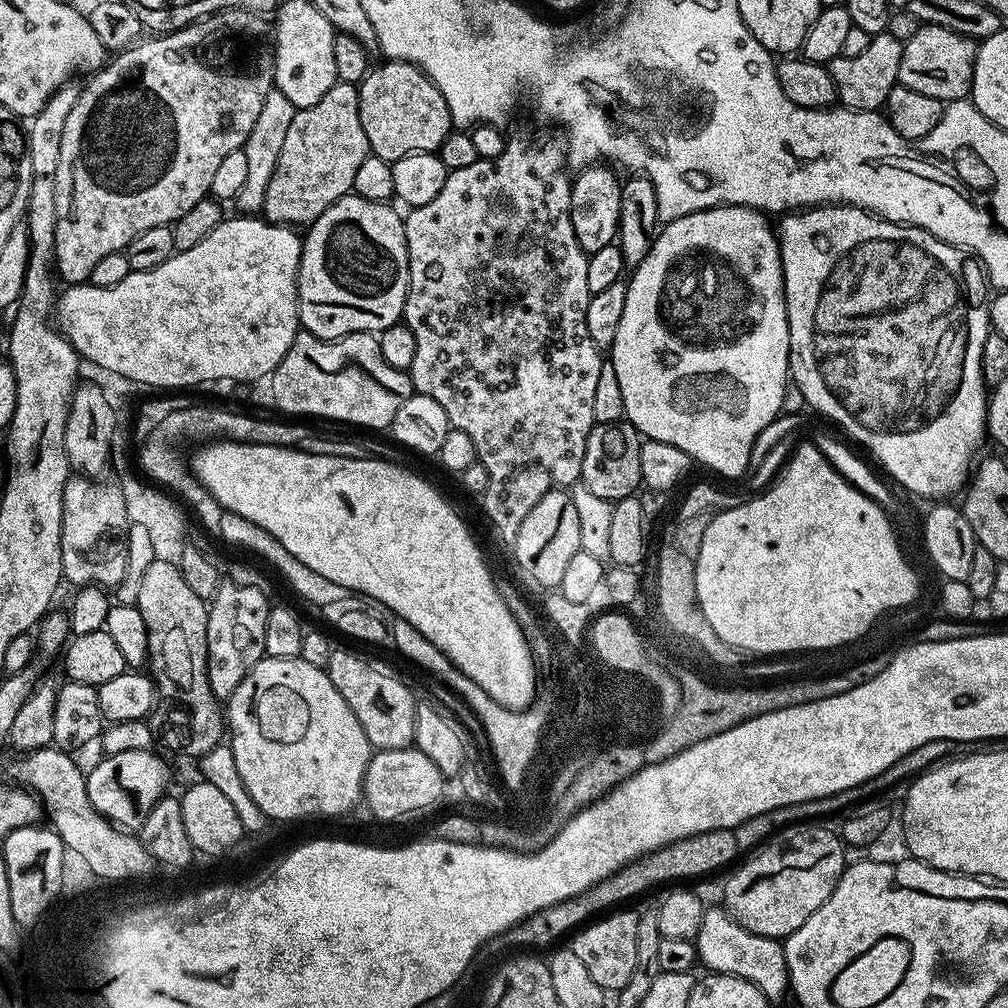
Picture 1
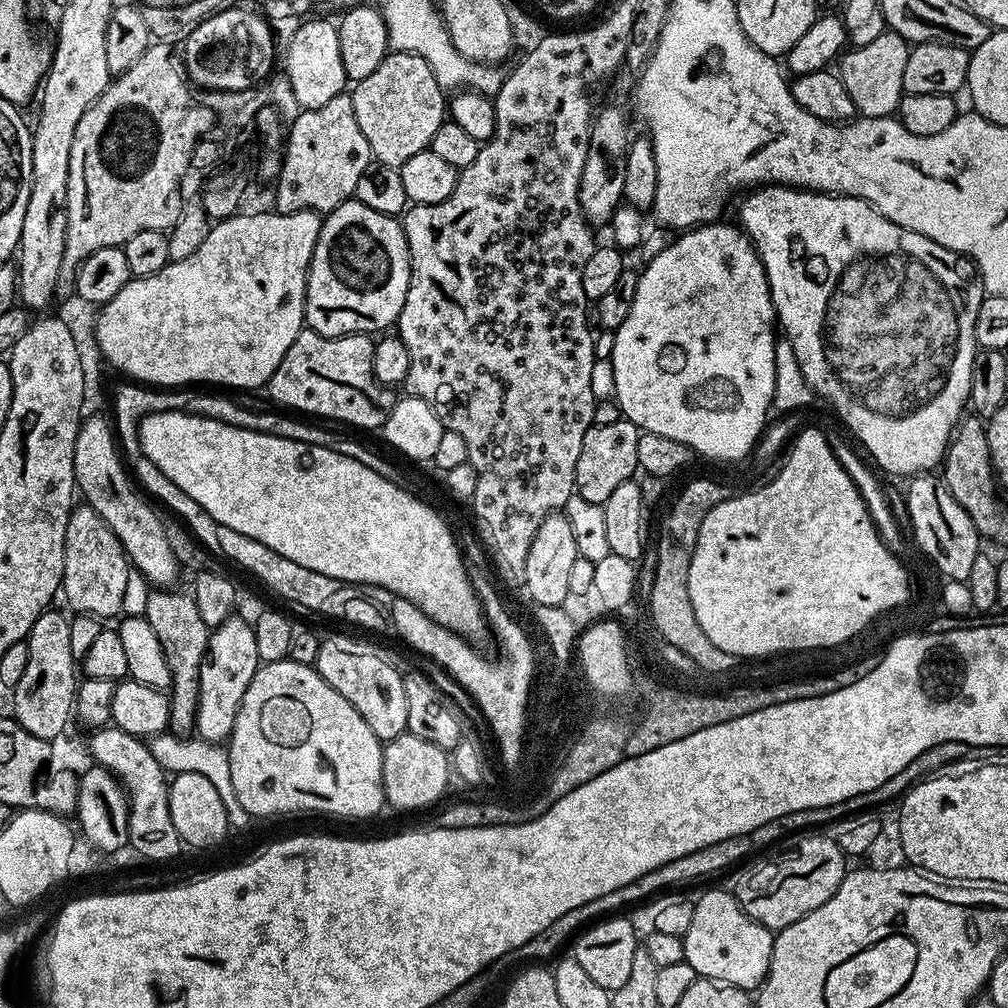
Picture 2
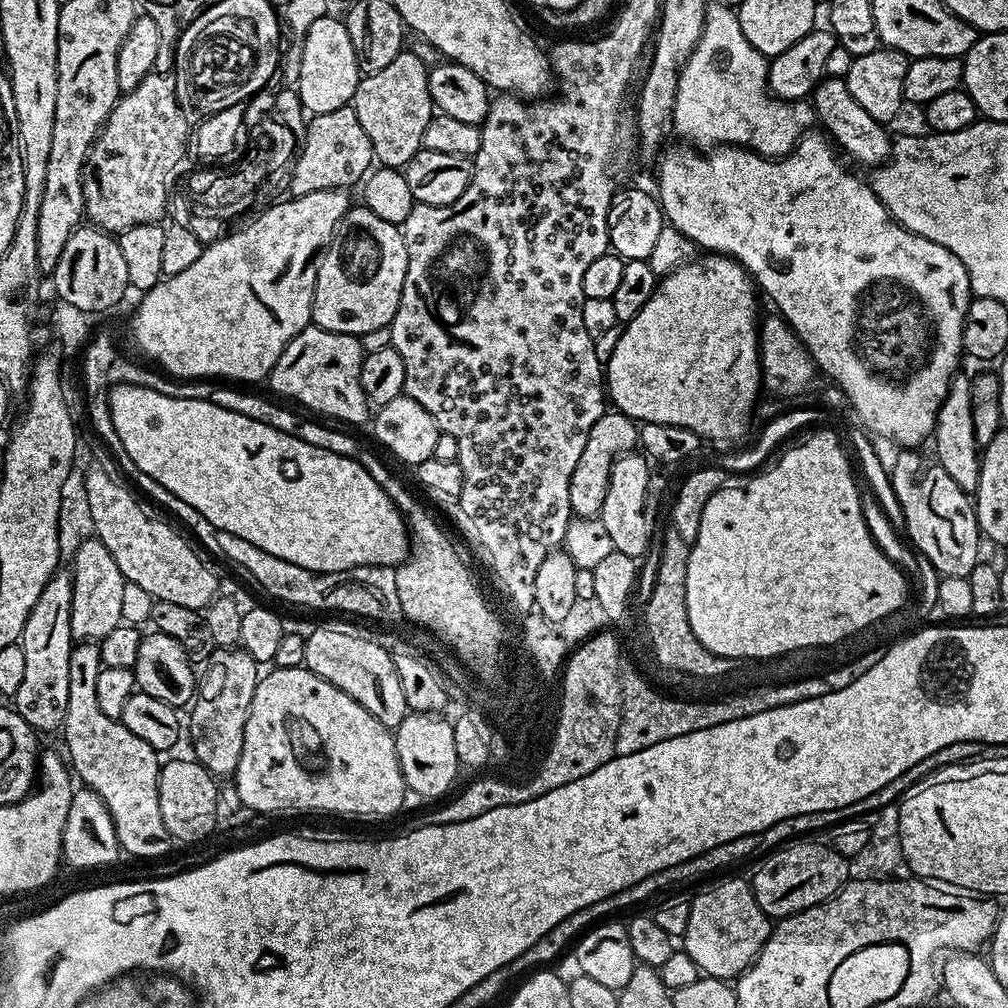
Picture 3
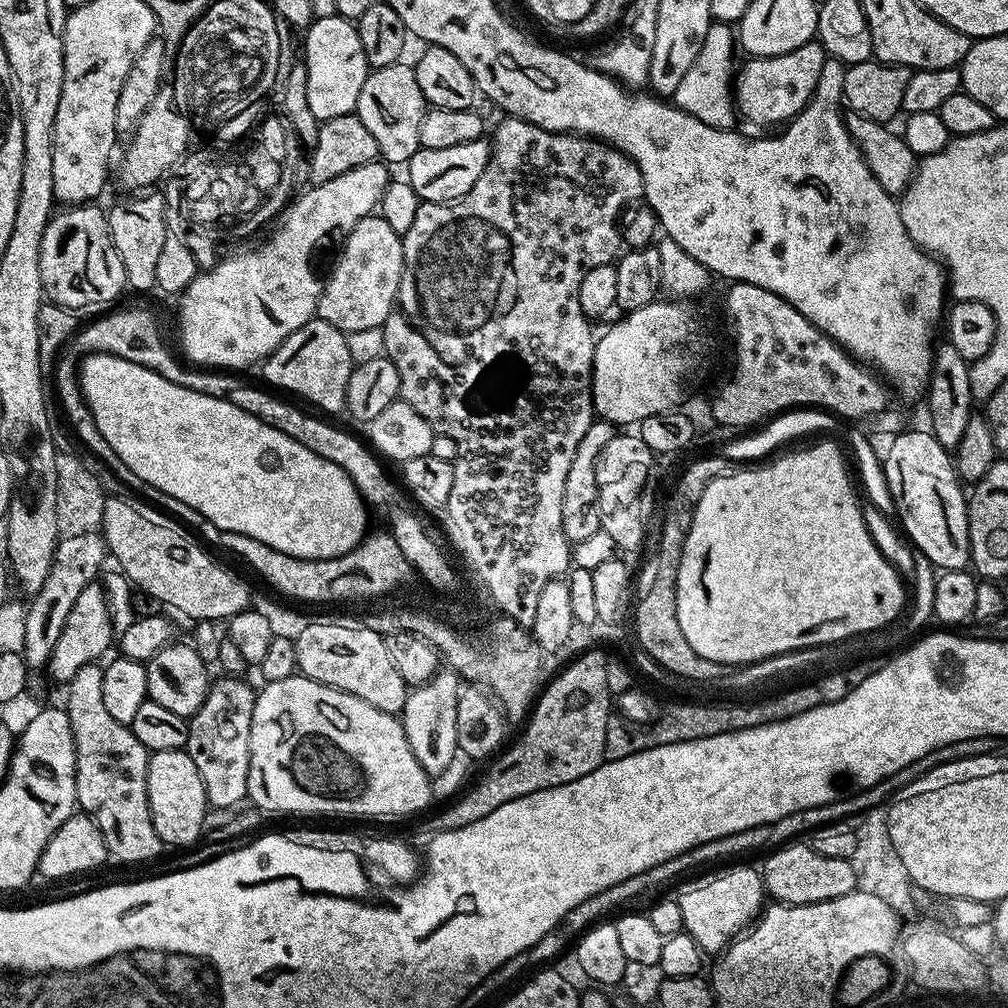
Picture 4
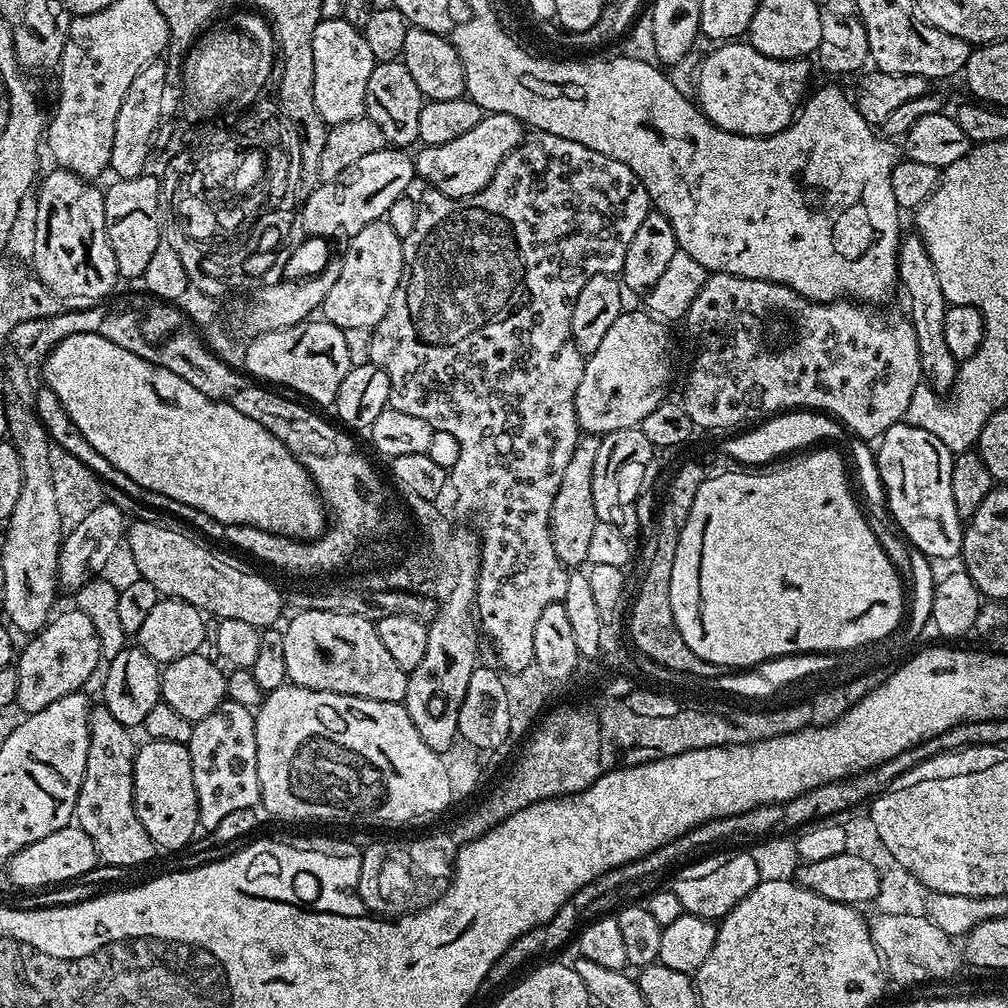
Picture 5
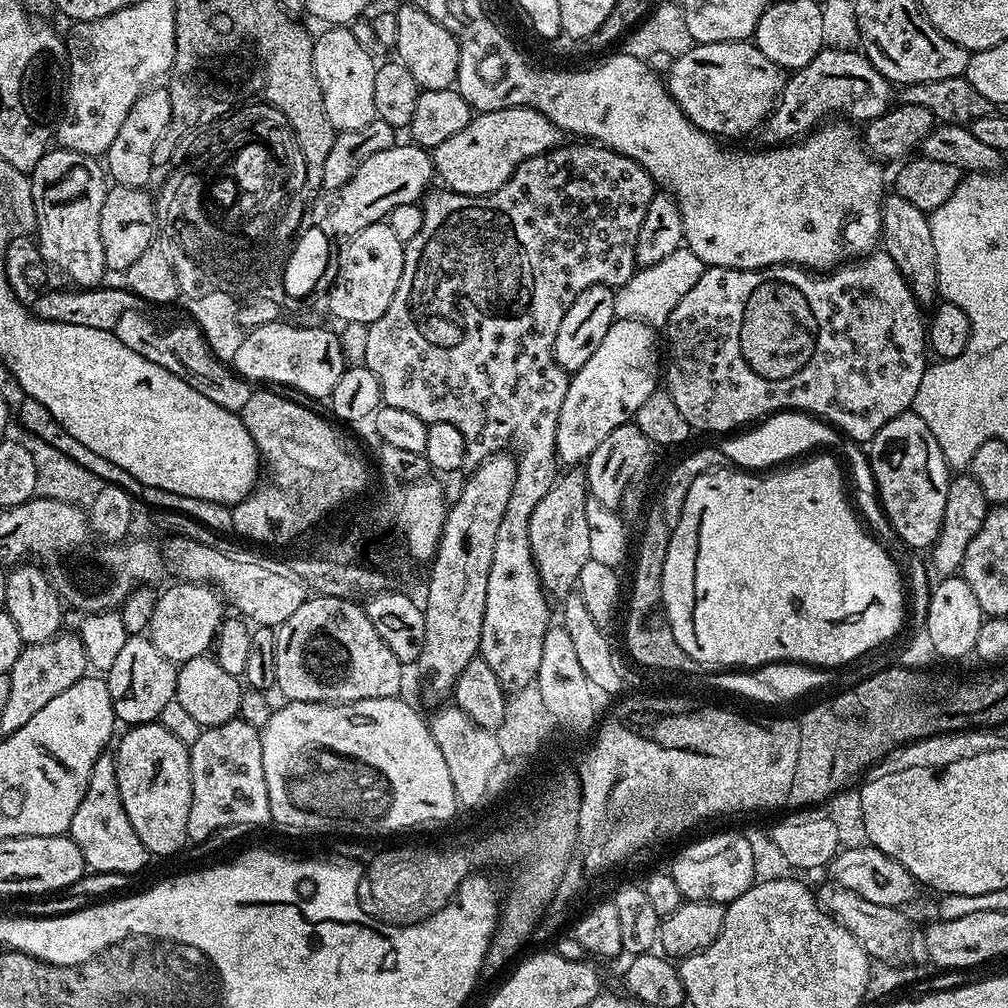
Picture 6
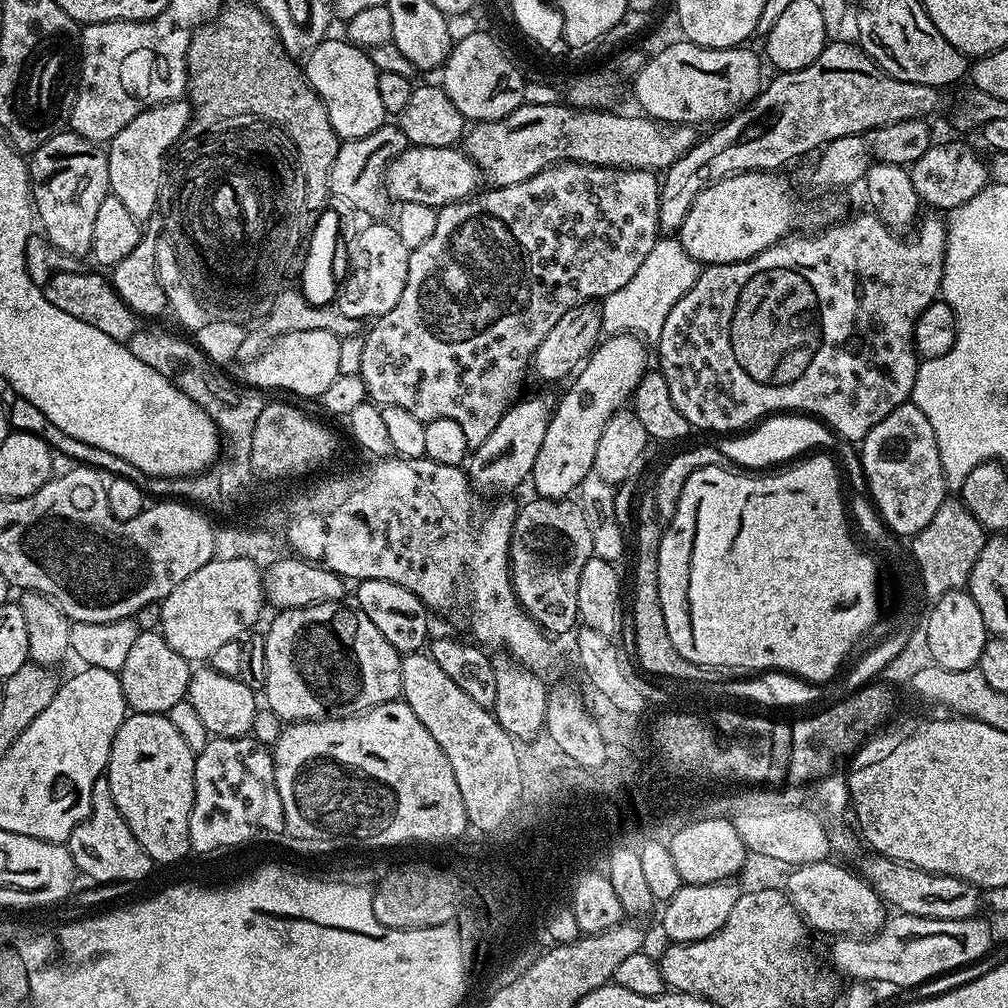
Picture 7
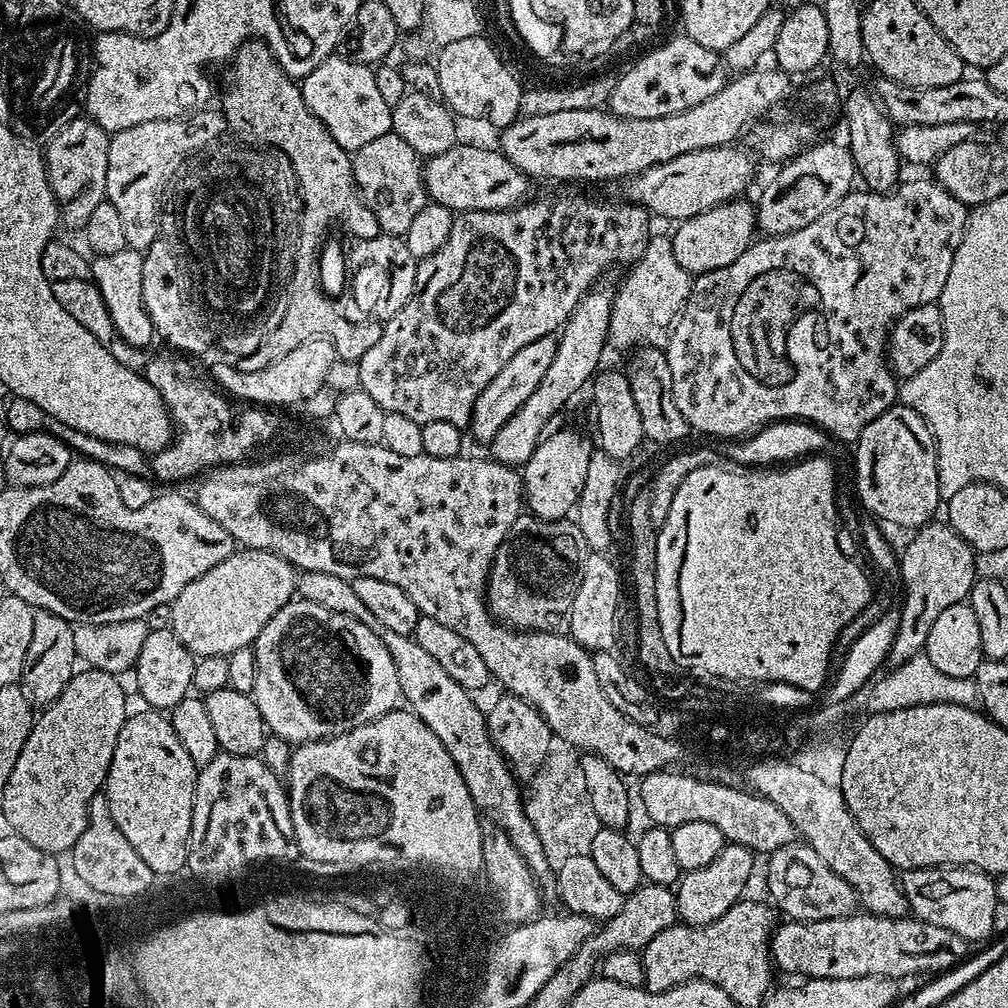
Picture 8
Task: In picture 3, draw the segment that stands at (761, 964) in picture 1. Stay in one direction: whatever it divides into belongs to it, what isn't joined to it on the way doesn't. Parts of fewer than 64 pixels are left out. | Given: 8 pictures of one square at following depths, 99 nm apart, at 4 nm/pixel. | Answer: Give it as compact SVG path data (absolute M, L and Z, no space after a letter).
M747 879L724 880L691 897L690 922L686 922L682 950L694 958L703 975L732 982L756 961L773 927L773 921L758 906Z

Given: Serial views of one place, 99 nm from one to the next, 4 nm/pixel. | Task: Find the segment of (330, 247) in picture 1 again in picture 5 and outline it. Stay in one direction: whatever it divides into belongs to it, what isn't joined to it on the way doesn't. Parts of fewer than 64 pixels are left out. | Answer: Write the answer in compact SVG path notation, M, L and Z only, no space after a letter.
M387 219L370 222L370 226L362 226L358 234L347 241L348 249L340 260L340 272L335 273L336 281L330 286L330 294L326 294L322 305L323 319L329 320L334 326L345 330L365 328L371 330L390 310L390 298L394 298L394 290L398 290L398 282L404 269L404 241L394 230L390 230Z

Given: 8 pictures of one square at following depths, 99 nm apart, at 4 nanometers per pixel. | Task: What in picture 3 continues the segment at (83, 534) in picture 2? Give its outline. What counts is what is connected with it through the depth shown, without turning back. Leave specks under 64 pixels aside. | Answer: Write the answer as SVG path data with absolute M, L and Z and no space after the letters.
M95 538L88 539L78 547L70 558L70 573L73 582L73 604L70 606L70 630L76 642L99 642L110 630L122 624L122 590L126 583L114 554Z

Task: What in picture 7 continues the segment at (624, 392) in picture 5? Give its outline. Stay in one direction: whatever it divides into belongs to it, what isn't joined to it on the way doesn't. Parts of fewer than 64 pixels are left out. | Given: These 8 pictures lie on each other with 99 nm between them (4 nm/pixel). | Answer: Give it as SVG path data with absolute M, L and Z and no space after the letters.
M608 336L601 339L592 351L592 355L575 373L574 381L568 388L568 393L556 401L556 408L550 418L550 426L546 426L546 438L542 438L542 450L538 450L538 458L534 458L530 484L536 487L535 495L545 500L563 500L571 497L586 478L588 472L593 471L594 454L598 450L598 438L602 438L602 430L606 430L606 422L615 412L621 411L631 401L636 387L644 373L649 371L648 352L645 341L639 336Z

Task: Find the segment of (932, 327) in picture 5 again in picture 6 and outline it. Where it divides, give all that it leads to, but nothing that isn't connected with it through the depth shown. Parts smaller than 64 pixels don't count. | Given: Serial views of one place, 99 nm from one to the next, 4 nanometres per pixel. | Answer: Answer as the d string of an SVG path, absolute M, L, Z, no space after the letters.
M895 194L885 195L880 205L880 240L883 251L894 258L894 266L906 278L914 298L922 306L937 303L938 289L936 286L936 259L934 258L934 237L930 235L929 213L918 210L906 198Z

